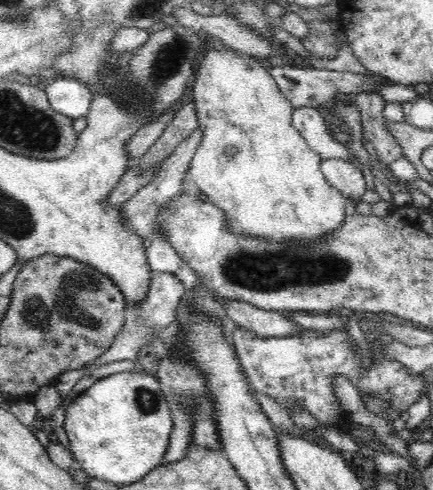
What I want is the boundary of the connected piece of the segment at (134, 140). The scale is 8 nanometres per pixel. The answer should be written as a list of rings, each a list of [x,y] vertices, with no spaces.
[[[167,110],[132,134],[126,142],[128,158],[140,159],[159,140],[174,116],[173,111]]]

